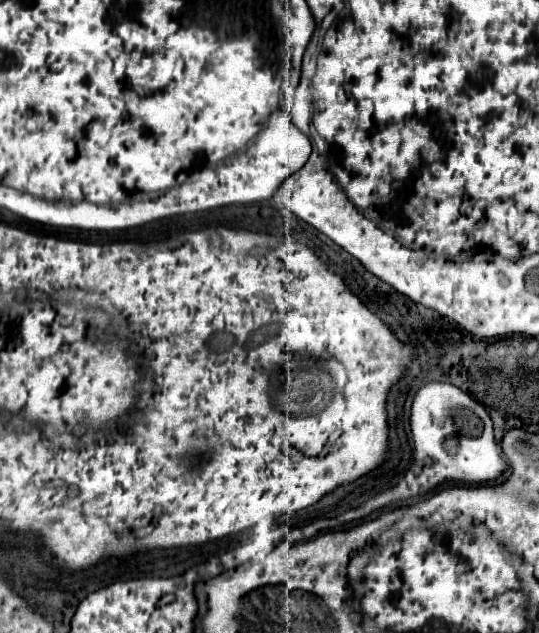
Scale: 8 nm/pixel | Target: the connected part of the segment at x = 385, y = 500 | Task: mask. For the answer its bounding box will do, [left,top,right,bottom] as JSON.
[348,383,508,523]

